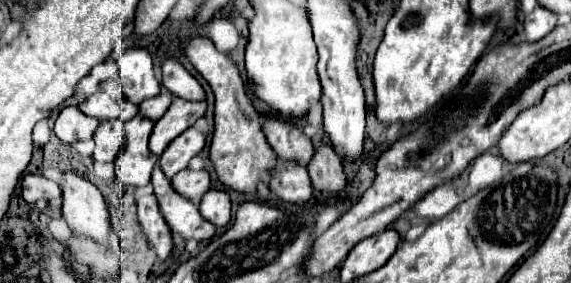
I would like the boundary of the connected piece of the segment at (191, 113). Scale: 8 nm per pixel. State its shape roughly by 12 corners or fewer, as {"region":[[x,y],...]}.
{"region":[[173,97],[155,123],[149,149],[165,147],[203,117],[207,103]]}

